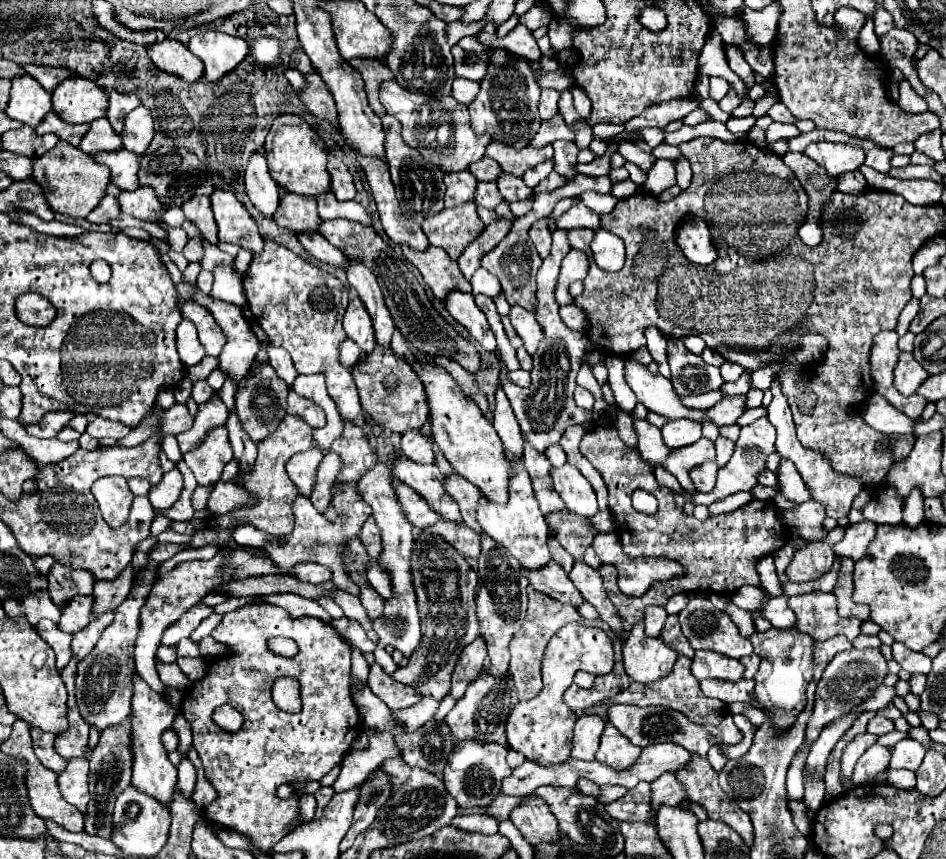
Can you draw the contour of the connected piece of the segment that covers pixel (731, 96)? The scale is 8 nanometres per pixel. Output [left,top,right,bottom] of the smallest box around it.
[719,88,741,114]

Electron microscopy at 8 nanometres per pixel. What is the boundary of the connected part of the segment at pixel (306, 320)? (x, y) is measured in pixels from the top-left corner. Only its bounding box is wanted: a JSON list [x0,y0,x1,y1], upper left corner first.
[243,240,373,440]

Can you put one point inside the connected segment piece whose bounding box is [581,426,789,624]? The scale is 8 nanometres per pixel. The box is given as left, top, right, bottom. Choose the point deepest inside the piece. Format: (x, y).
(720, 554)

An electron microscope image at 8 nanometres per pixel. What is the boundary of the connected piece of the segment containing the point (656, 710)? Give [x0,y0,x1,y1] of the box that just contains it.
[609,704,743,758]

